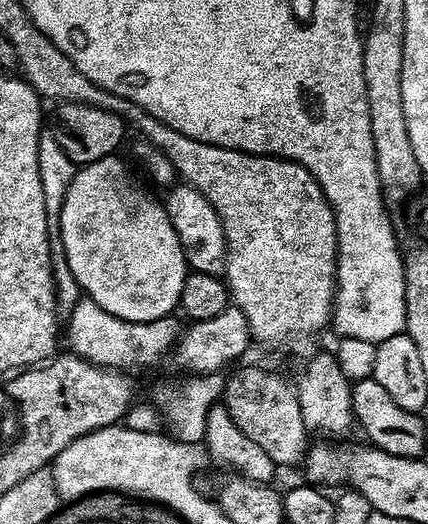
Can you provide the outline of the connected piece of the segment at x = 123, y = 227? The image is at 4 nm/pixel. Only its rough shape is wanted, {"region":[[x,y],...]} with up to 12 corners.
{"region":[[117,153],[60,212],[85,297],[124,321],[175,313],[188,273],[163,203]]}

